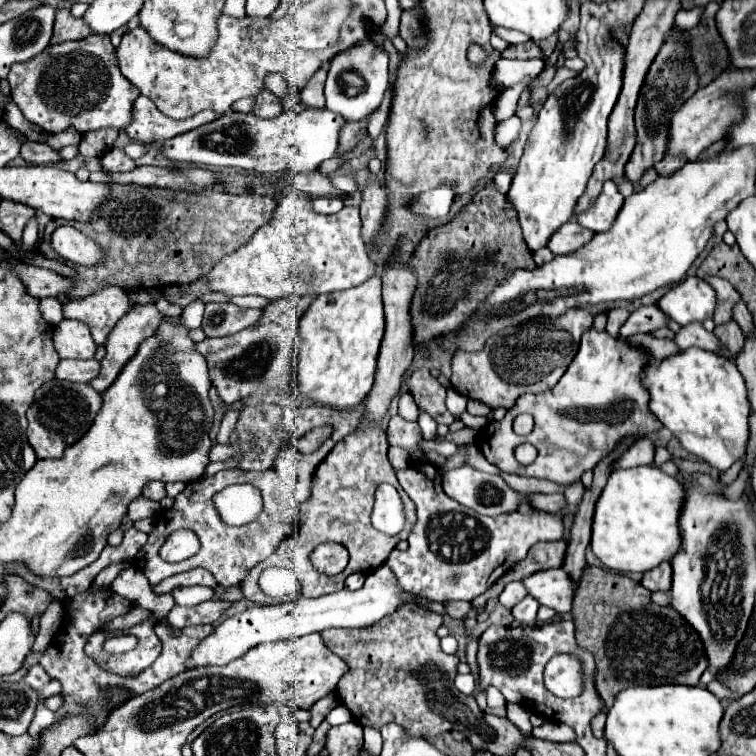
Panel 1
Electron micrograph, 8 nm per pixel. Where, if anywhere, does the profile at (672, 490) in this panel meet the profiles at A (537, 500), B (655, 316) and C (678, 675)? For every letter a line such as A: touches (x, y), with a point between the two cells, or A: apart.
A: apart
B: apart
C: touches (613, 570)

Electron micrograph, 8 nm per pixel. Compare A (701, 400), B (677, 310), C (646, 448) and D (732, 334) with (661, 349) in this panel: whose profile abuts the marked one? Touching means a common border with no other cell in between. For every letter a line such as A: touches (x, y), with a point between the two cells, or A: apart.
A: touches (666, 357)
B: apart
C: apart
D: apart

